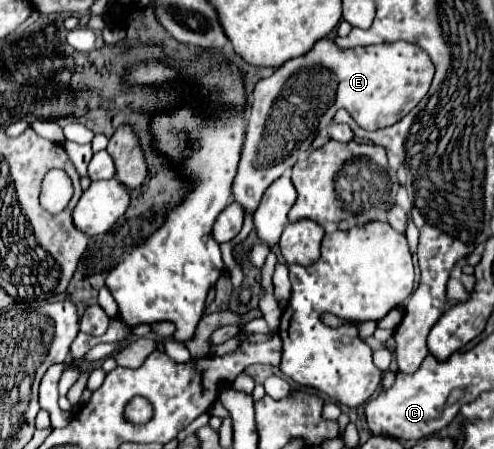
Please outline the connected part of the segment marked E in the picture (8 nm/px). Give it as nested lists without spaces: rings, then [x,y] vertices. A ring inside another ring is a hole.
[[[323,38],[307,54],[287,60],[269,78],[259,80],[253,90],[253,110],[247,124],[247,136],[241,150],[239,170],[233,180],[235,200],[245,208],[245,212],[253,212],[259,206],[263,192],[273,184],[273,180],[277,180],[285,170],[289,170],[297,162],[299,150],[307,148],[307,142],[319,130],[321,120],[325,120],[327,126],[339,108],[347,108],[353,120],[365,130],[379,130],[397,124],[427,94],[429,84],[433,80],[433,72],[435,68],[427,52],[407,42],[339,50],[331,40]]]

